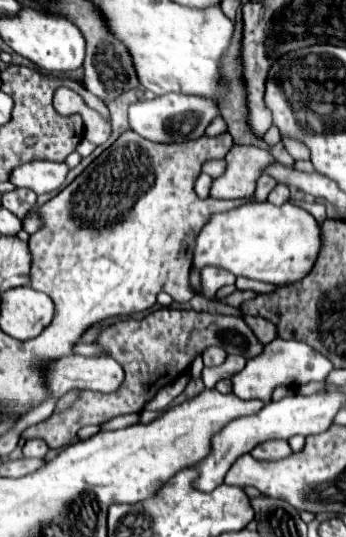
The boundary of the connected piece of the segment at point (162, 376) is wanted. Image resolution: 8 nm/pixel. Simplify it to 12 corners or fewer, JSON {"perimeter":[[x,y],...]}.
{"perimeter":[[157,309],[99,343],[125,381],[81,391],[23,431],[63,449],[85,425],[139,413],[209,345],[259,357],[241,317]]}

